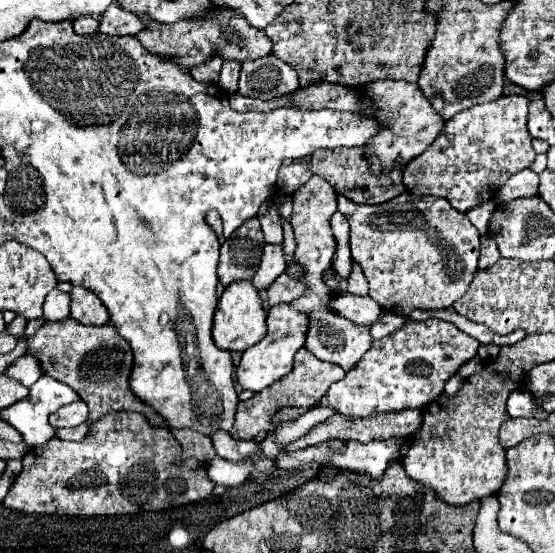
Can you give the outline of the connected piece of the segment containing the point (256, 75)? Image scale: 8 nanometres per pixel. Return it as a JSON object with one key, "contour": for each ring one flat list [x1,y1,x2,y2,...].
{"contour":[[270,54,242,64,238,92,250,98,278,100,290,92,296,92,299,86,294,68]]}

